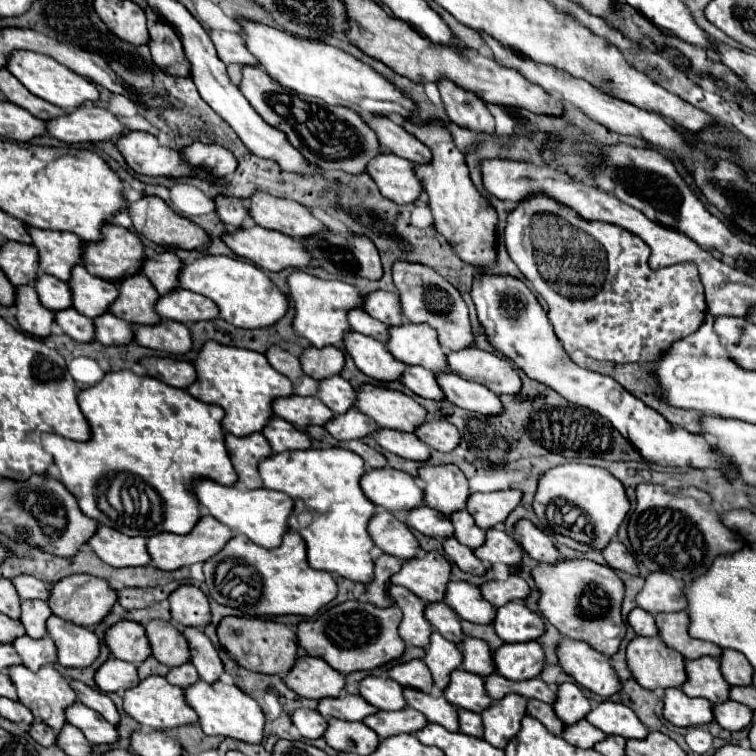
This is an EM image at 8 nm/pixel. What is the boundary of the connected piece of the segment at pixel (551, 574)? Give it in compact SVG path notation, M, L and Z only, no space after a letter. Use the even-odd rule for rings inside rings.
M562 559L562 561L554 561L554 563L538 563L536 567L532 567L532 577L540 591L540 597L538 597L540 615L544 619L548 619L564 637L584 641L608 657L618 651L620 641L626 633L622 615L620 615L620 607L622 607L622 599L624 599L624 585L622 585L620 577L614 573L614 569L610 569L608 565L598 565L590 559ZM584 593L586 593L586 611L584 611L584 603L582 603Z

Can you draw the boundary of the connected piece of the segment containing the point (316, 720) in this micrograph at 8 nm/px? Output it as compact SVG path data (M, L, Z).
M300 707L300 709L296 709L292 713L290 719L298 727L298 731L300 731L300 735L304 739L318 739L318 737L324 735L324 731L328 727L326 719L318 711L314 711L314 709L302 709Z

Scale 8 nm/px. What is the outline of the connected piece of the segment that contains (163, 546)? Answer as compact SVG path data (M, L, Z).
M206 515L200 517L200 521L196 523L196 527L192 529L192 533L186 535L174 535L174 533L158 533L156 537L148 539L148 553L152 559L152 565L158 569L166 569L166 571L174 571L178 567L188 567L192 563L202 563L206 561L206 557L212 557L214 553L218 553L218 549L222 549L222 545L232 537L234 533L222 525L218 519Z

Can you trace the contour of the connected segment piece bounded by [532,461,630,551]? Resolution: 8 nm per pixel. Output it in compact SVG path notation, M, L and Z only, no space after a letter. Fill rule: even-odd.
M566 463L566 465L560 465L560 467L554 467L554 469L548 469L540 475L538 479L538 491L536 491L536 497L534 497L534 513L536 517L540 519L542 527L548 529L548 521L546 521L546 505L554 499L564 499L564 501L570 501L574 505L578 505L584 515L588 517L592 529L594 529L594 535L592 535L592 541L586 545L586 543L578 543L570 537L560 537L556 535L556 539L576 551L584 551L588 547L600 551L606 547L606 543L618 533L618 527L620 523L624 521L626 513L630 511L630 501L624 493L624 485L604 467L596 467L596 465L588 465L588 463Z

